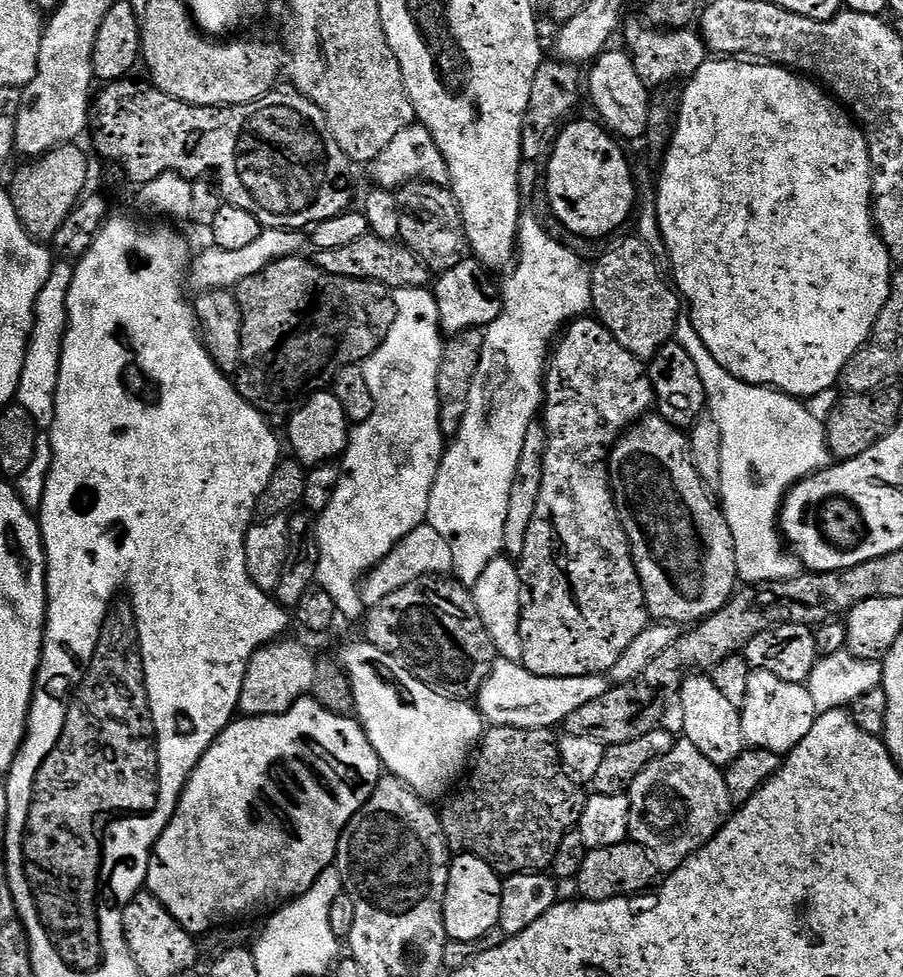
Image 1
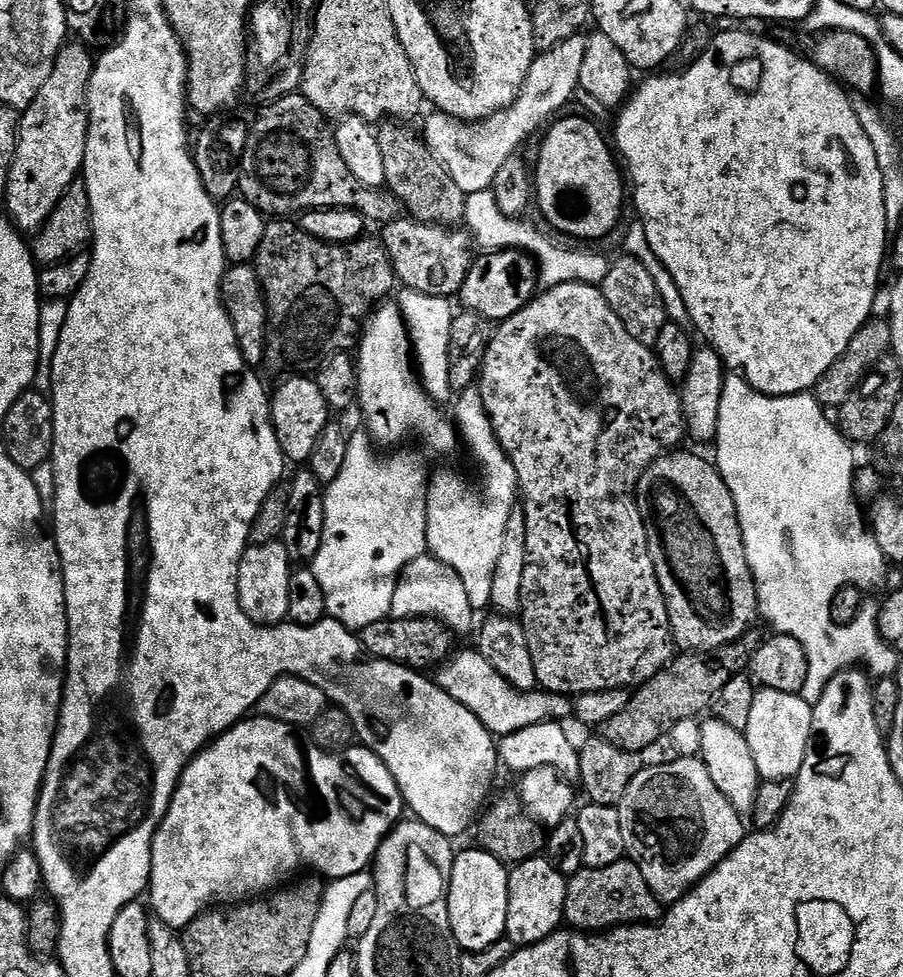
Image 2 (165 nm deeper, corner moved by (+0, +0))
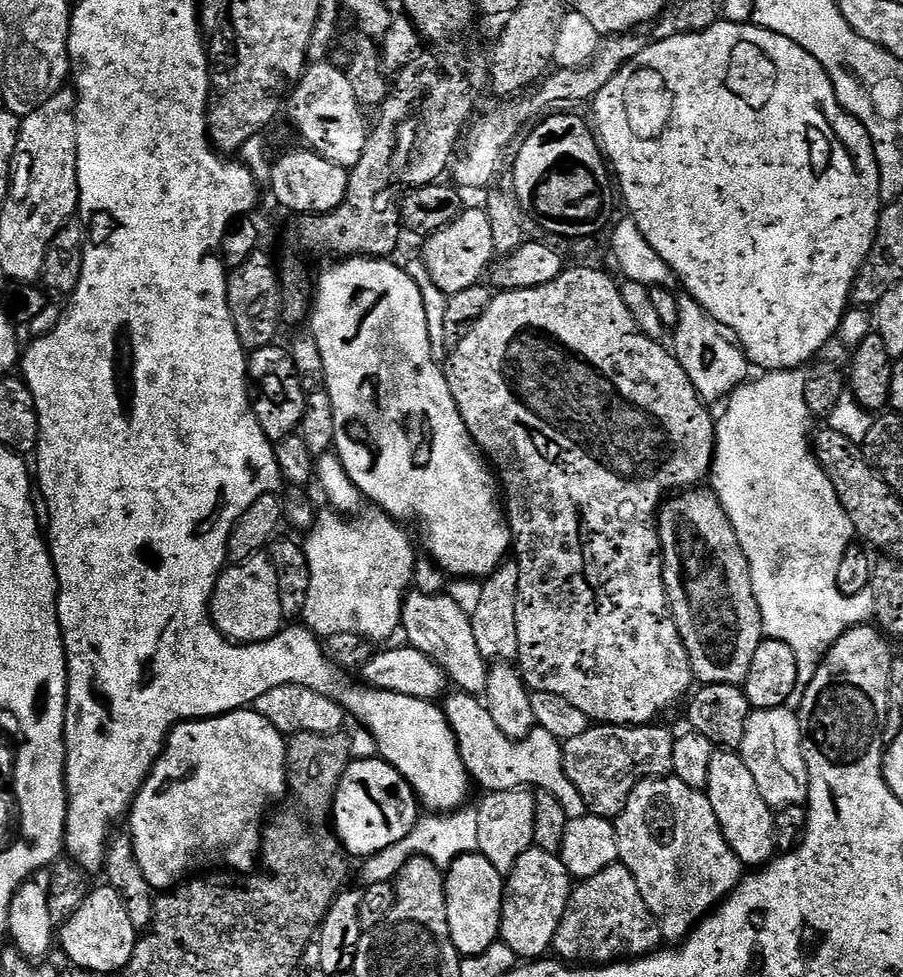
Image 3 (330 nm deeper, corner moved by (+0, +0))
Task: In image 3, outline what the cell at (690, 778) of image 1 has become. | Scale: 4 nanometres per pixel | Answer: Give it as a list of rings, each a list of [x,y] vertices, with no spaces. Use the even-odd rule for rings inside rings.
[[[661,774],[655,778],[643,780],[637,788],[632,790],[631,795],[628,796],[626,810],[618,817],[616,835],[620,842],[620,860],[625,868],[638,870],[642,898],[646,898],[646,906],[650,906],[653,912],[656,913],[663,939],[668,942],[683,941],[705,916],[709,915],[717,906],[723,904],[736,891],[746,872],[745,865],[741,864],[740,859],[734,854],[732,843],[729,842],[722,830],[718,814],[714,812],[714,806],[708,797],[707,791],[686,786],[686,782],[676,779],[675,775],[672,774]]]

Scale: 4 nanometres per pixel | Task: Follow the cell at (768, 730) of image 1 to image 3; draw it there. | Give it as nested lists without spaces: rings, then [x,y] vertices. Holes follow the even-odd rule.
[[[785,706],[753,711],[738,749],[739,756],[754,774],[760,792],[776,810],[786,809],[792,804],[807,805],[809,800],[810,779],[806,748],[804,752],[806,728],[805,725],[804,728],[800,725],[799,718],[790,709],[791,707]]]

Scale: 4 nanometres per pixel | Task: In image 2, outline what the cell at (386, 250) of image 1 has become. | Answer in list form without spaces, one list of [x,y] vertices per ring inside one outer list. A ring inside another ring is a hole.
[[[401,218],[383,225],[382,232],[388,261],[403,287],[418,290],[418,294],[445,298],[455,297],[459,293],[474,259],[474,241],[463,227],[421,224],[419,220]]]

